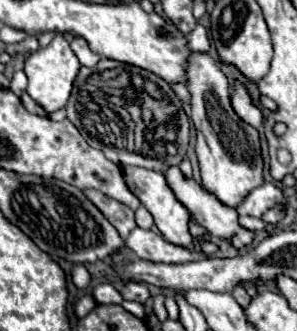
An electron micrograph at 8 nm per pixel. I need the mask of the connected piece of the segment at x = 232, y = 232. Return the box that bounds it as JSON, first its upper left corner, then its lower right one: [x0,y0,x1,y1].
[165,166,255,248]

